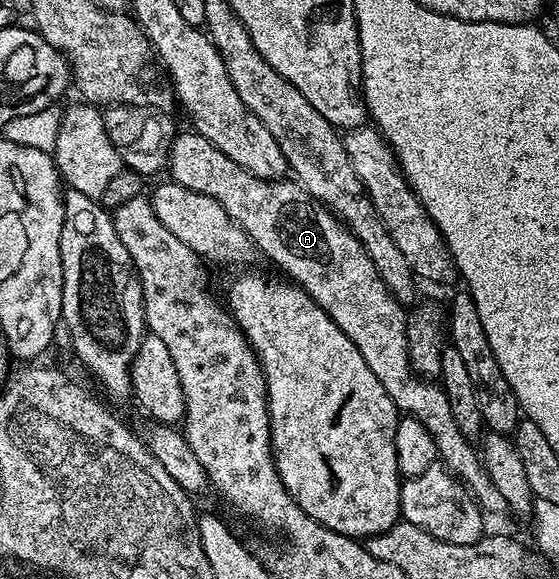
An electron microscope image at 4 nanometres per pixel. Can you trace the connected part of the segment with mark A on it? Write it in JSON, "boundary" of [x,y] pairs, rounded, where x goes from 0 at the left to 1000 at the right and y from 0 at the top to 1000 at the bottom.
{"boundary":[[[333,228],[315,244],[311,238],[302,250],[304,311],[317,314],[324,323],[338,323],[338,330],[352,330],[360,337],[374,337],[374,344],[388,344],[388,351],[395,351],[395,358],[403,358],[406,370],[442,401],[454,428],[462,435],[465,430],[488,456],[506,458],[508,468],[515,472],[512,477],[526,491],[540,496],[590,544],[596,558],[603,558],[603,565],[631,591],[639,606],[646,606],[646,620],[660,627],[660,641],[674,648],[674,661],[689,668],[689,682],[703,689],[707,705],[716,715],[746,724],[757,732],[760,744],[775,751],[775,765],[782,765],[785,796],[843,850],[866,888],[905,888],[903,860],[889,848],[889,841],[882,841],[882,827],[875,827],[875,820],[864,812],[859,777],[843,770],[848,769],[844,756],[825,751],[825,737],[818,737],[818,724],[810,724],[810,708],[803,703],[803,689],[796,689],[792,667],[737,642],[728,584],[730,539],[721,537],[723,528],[708,520],[705,509],[689,496],[653,427],[646,427],[642,415],[621,397],[592,363],[583,361],[571,347],[562,347],[533,311],[467,309],[438,295],[438,288],[417,282],[417,275],[403,268],[403,261],[381,254],[381,247],[374,247],[374,240],[367,240],[358,230]]]}

